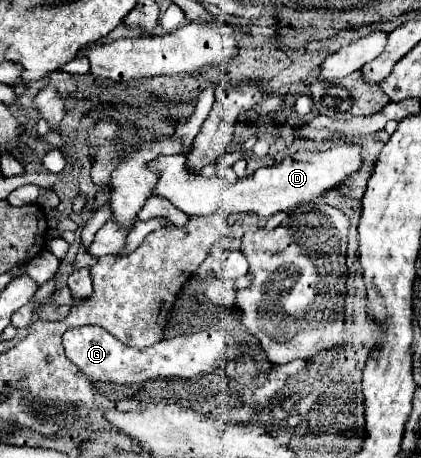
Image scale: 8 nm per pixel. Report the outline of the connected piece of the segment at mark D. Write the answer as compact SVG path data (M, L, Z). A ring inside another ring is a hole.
M339 143L329 151L301 151L287 157L279 164L257 171L253 177L239 179L235 185L225 185L219 177L203 177L185 169L185 157L159 157L153 167L161 171L155 195L169 199L177 209L187 215L209 215L217 207L227 209L227 213L255 213L261 217L271 217L279 211L289 211L297 203L307 203L323 197L325 191L333 189L337 183L345 181L353 171L361 167L361 147L353 143Z

